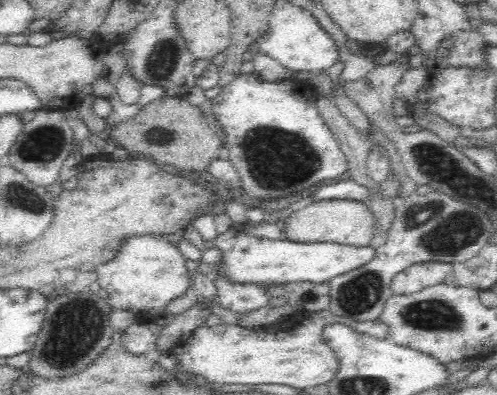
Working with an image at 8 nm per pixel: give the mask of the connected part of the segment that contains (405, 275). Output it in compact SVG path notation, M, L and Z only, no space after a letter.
M424 262L409 266L393 276L391 291L394 295L412 294L446 280L449 273L452 273L452 263Z

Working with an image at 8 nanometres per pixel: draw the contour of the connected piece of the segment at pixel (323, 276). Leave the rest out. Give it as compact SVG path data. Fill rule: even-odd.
M233 225L213 240L224 251L226 260L216 266L228 277L240 281L268 286L289 282L328 283L332 278L352 272L376 258L376 248L352 246L337 242L292 242L286 238L254 238Z

